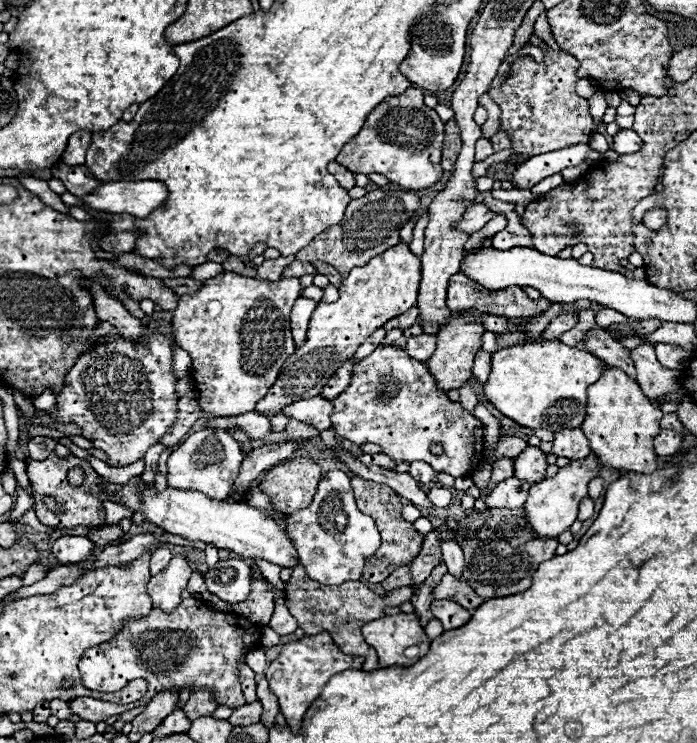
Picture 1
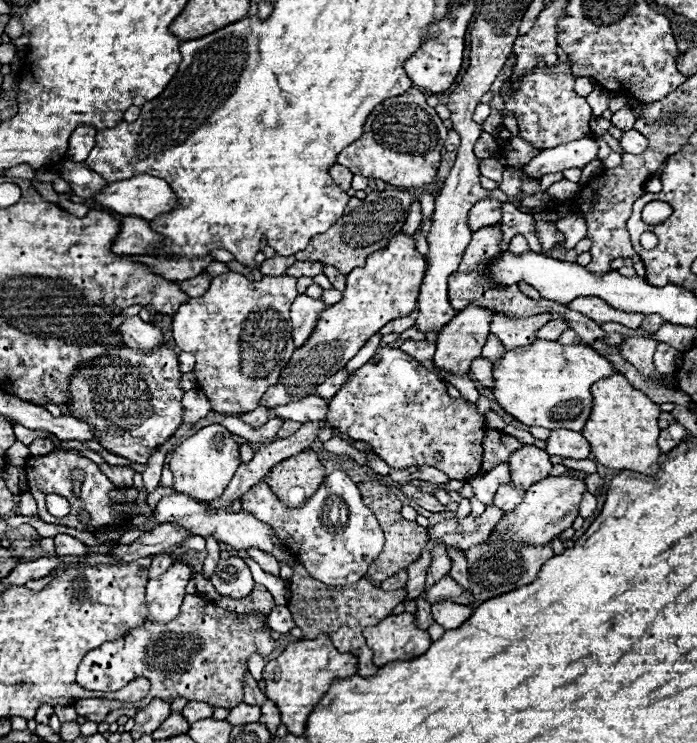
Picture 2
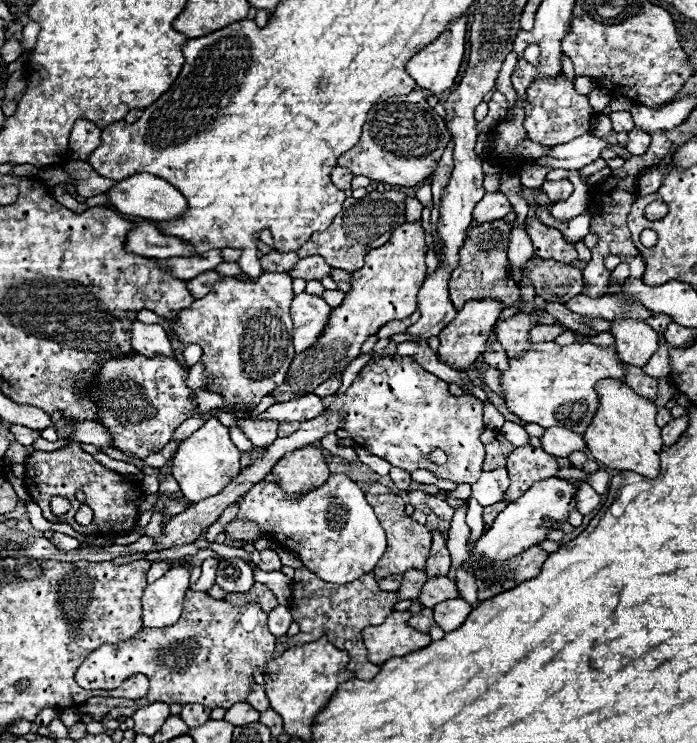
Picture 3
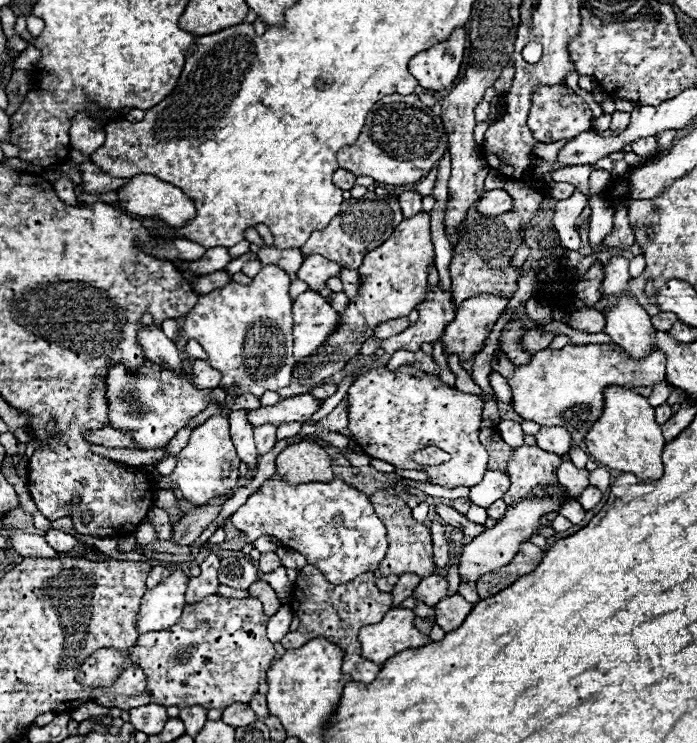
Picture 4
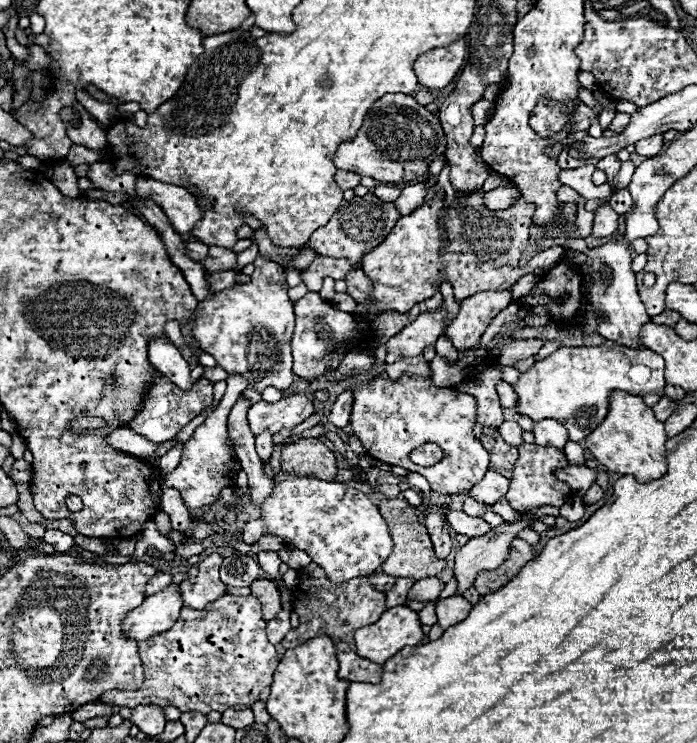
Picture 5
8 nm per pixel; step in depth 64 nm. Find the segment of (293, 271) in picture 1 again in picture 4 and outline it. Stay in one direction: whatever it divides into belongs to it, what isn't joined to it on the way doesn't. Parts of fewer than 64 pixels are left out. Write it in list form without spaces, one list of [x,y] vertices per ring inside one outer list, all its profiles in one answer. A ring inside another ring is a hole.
[[[312,254],[306,256],[300,270],[298,270],[298,278],[304,280],[312,290],[320,290],[328,278],[338,278],[340,276],[342,266],[336,262],[332,264],[328,258],[320,256],[320,254]]]

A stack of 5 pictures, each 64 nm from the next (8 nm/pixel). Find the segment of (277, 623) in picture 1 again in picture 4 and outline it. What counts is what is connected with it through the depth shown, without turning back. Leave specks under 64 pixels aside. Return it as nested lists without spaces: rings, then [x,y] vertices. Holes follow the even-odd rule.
[[[282,606],[270,620],[268,620],[268,640],[270,642],[280,642],[284,634],[288,632],[292,622],[292,610],[288,606]]]

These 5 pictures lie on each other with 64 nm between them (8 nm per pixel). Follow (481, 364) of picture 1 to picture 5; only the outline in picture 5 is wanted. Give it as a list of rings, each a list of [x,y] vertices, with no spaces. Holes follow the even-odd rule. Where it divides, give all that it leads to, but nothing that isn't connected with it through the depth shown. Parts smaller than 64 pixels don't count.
[[[502,380],[502,382],[496,384],[496,390],[498,390],[498,396],[500,396],[502,408],[516,408],[518,396],[516,396],[516,392],[514,392],[514,388],[512,388],[510,384],[506,384],[506,382]]]

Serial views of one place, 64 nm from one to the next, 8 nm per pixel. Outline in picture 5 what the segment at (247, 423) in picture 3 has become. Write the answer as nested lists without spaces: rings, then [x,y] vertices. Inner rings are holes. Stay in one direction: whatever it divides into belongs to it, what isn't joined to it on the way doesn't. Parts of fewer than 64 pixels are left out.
[[[262,432],[262,434],[256,436],[256,452],[258,452],[262,462],[270,460],[272,448],[274,448],[274,442],[272,442],[272,434],[270,432]]]

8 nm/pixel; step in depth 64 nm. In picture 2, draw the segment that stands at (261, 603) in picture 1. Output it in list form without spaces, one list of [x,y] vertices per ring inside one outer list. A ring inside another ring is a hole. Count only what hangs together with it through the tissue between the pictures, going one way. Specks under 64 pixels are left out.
[[[254,584],[252,594],[248,594],[246,598],[234,599],[221,596],[215,602],[218,606],[239,614],[259,613],[264,616],[268,616],[272,612],[272,608],[276,606],[272,594],[262,584]]]

